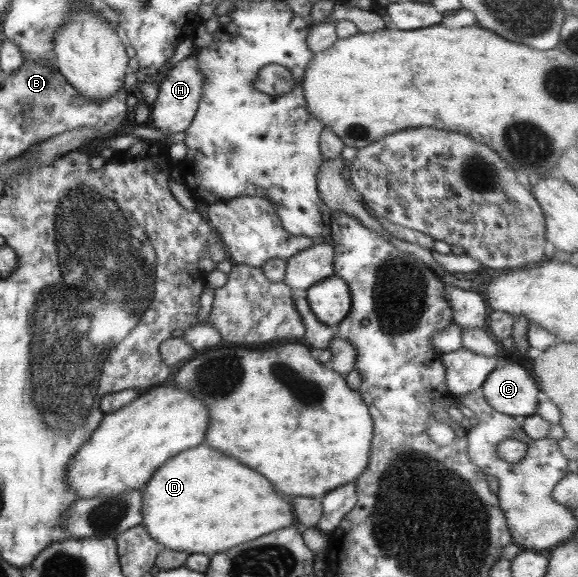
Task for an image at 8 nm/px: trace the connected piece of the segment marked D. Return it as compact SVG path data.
M203 443L167 459L141 488L141 524L148 536L168 550L205 555L207 559L241 542L292 526L295 520L291 508L287 502L277 498L271 484L261 474Z

